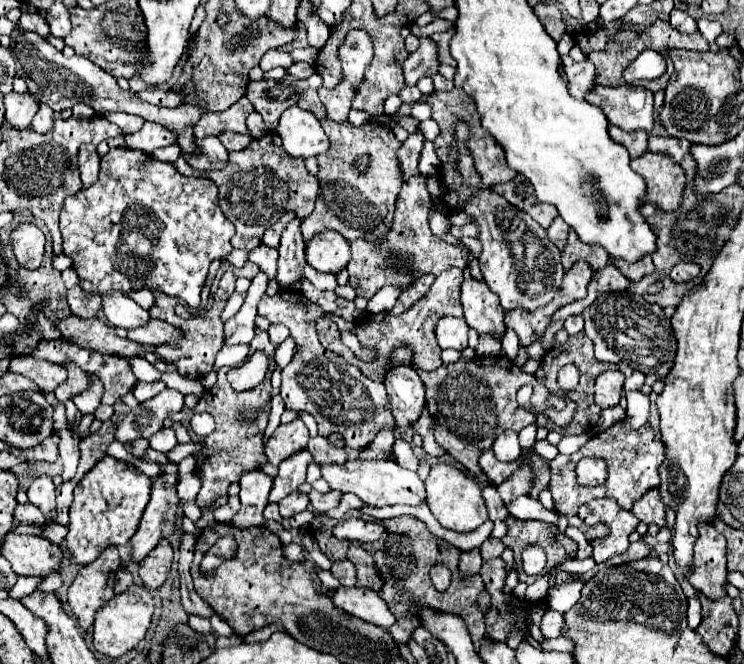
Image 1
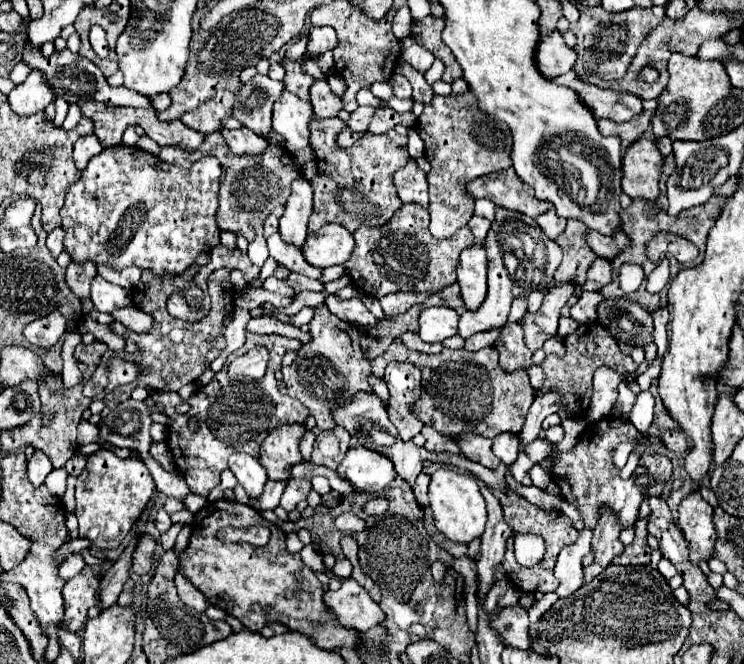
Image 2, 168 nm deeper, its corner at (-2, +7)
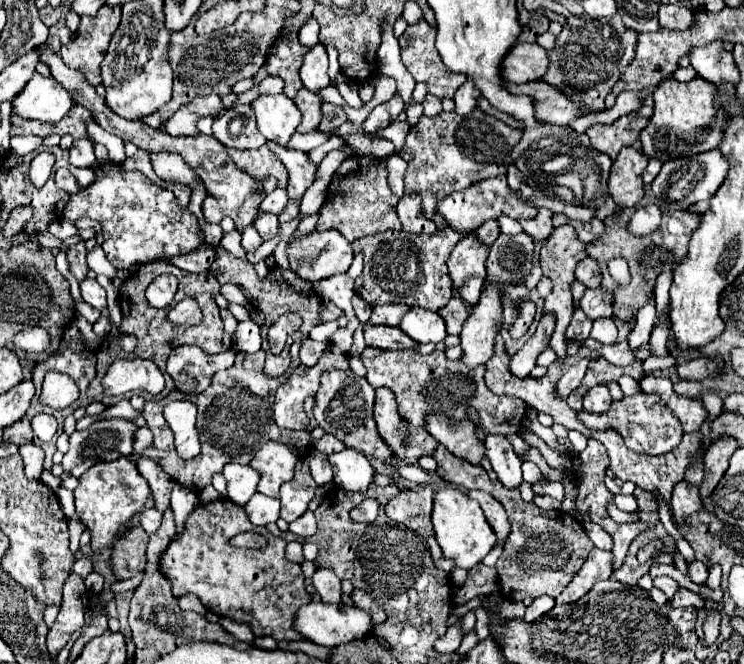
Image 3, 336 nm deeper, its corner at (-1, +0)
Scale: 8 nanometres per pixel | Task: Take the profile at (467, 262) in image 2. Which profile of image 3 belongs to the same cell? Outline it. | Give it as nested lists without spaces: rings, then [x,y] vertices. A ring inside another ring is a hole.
[[[476,232],[466,234],[450,252],[446,266],[452,278],[454,290],[462,300],[474,306],[480,300],[482,286],[486,284],[486,258],[490,248],[478,240]]]

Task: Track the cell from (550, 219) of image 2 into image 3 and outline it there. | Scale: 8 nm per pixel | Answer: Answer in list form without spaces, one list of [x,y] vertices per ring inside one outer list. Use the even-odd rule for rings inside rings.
[[[540,208],[536,218],[532,218],[532,220],[520,220],[520,224],[522,224],[524,232],[530,234],[536,242],[538,240],[546,240],[552,234],[552,230],[554,230],[552,212],[546,210],[546,208]]]

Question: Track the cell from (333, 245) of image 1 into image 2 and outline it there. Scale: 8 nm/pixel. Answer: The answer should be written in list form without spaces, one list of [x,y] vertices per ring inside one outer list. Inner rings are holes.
[[[327,223],[317,233],[307,235],[305,245],[301,247],[305,261],[319,269],[343,265],[351,257],[353,249],[353,235],[337,223]]]

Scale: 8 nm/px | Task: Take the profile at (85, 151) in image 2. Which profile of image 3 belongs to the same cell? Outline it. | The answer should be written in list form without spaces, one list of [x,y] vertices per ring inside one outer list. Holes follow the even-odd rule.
[[[88,138],[74,140],[70,148],[70,164],[76,168],[88,168],[94,160],[94,144]]]

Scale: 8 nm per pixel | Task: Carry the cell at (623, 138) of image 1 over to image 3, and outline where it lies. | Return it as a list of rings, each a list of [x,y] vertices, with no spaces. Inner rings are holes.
[[[628,114],[618,118],[614,124],[594,124],[586,130],[586,136],[590,138],[590,144],[594,150],[608,154],[612,160],[616,160],[620,148],[632,146],[640,132],[646,128],[648,118],[642,118],[640,114]]]

